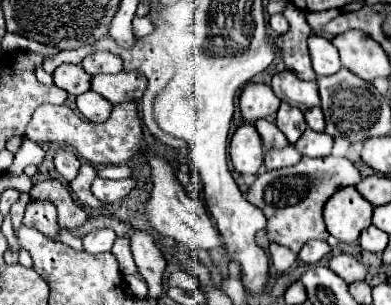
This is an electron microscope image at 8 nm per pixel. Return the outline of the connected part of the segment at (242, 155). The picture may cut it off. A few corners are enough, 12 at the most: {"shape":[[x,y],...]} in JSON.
{"shape":[[241,124],[229,144],[233,168],[257,174],[263,144],[253,124]]}

